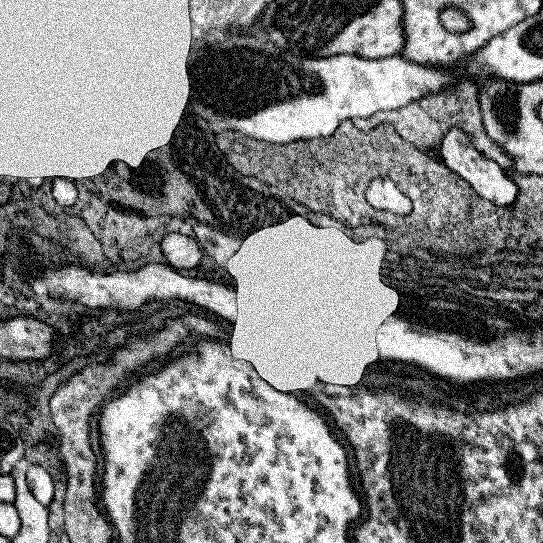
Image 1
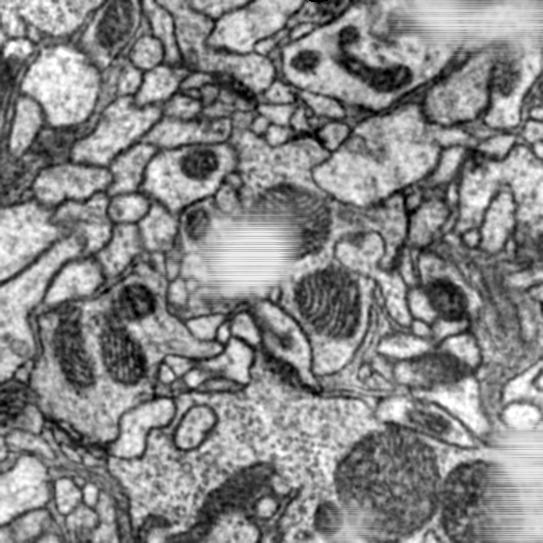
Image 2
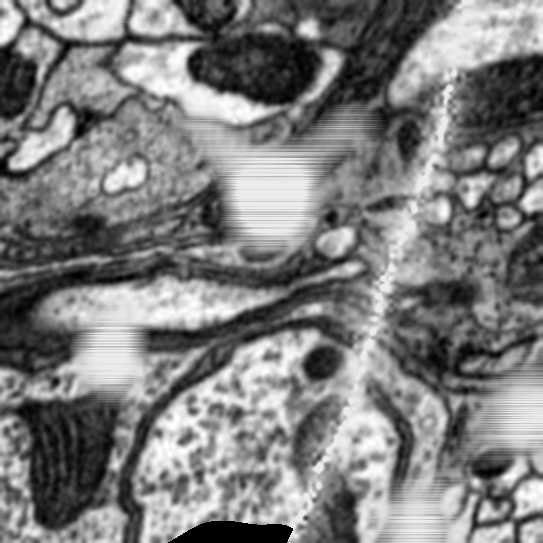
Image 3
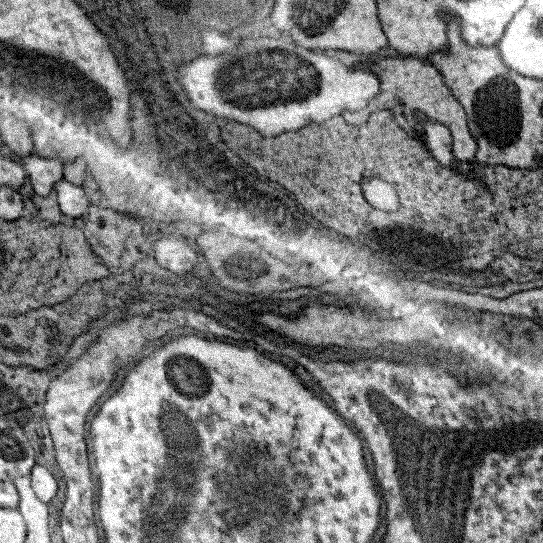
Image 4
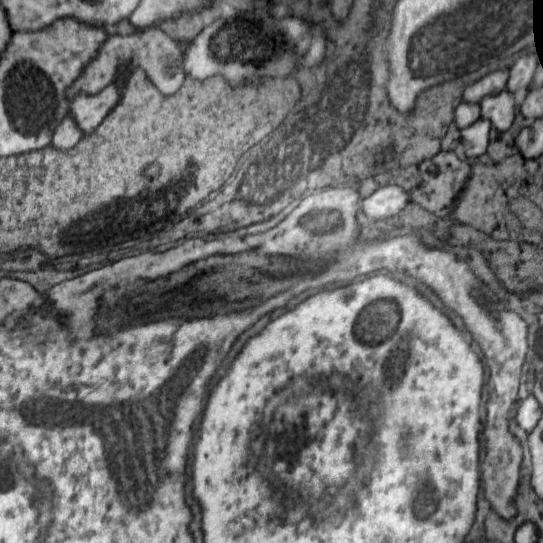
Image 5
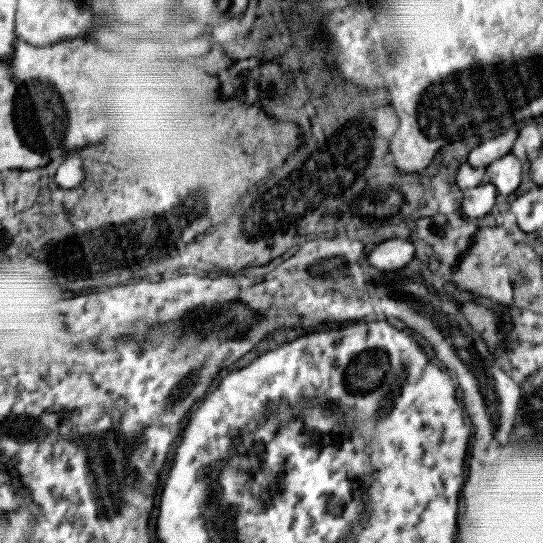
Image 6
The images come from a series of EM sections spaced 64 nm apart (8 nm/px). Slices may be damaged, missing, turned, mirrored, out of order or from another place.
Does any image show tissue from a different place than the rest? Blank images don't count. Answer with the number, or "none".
2

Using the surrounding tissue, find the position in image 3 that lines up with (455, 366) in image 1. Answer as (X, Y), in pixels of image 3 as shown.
(48, 340)

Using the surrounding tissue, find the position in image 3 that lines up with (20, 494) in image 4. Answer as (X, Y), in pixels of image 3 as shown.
(475, 510)

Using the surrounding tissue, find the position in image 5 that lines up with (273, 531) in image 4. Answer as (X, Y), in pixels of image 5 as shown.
(304, 485)

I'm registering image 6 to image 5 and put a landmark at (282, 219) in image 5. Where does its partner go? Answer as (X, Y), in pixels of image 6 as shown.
(279, 260)

